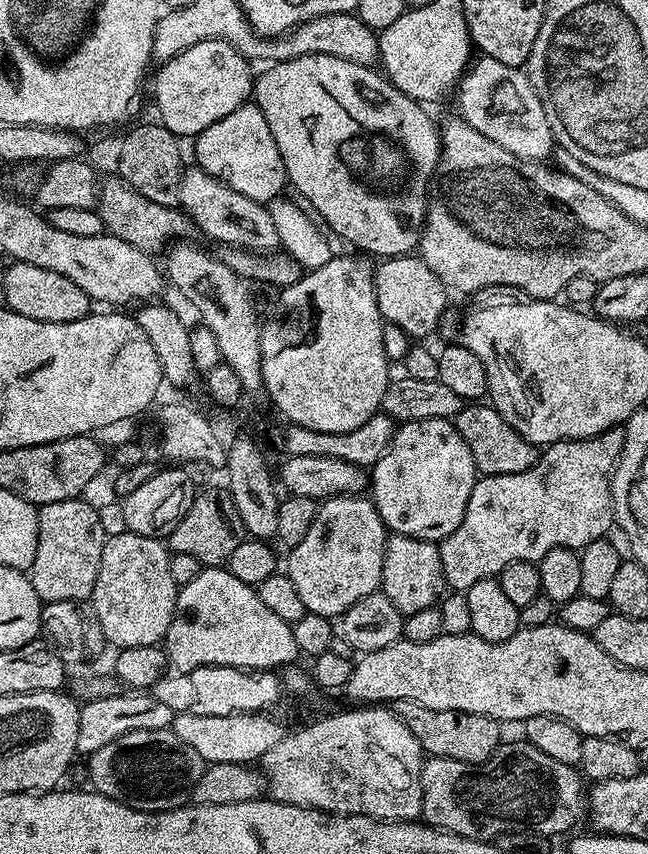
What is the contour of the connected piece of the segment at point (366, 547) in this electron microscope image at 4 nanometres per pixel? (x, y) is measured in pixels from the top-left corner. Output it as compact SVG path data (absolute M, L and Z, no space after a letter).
M364 494L332 496L317 507L306 538L288 553L286 574L302 597L305 612L339 618L358 598L381 591L384 544L389 533L375 504Z

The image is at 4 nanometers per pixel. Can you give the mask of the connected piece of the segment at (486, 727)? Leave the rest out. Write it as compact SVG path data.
M393 700L390 707L399 720L406 722L410 734L418 738L421 748L428 756L454 758L467 764L481 764L495 754L502 743L501 721L492 720L488 716L450 710L430 710L430 706L418 706L418 702L405 700Z

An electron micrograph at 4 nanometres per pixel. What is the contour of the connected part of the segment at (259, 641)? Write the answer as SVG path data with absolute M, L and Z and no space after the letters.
M201 567L198 578L179 585L176 609L162 647L176 672L202 666L230 666L245 670L280 670L297 663L292 625L278 618L258 598L255 587L238 582L227 567Z

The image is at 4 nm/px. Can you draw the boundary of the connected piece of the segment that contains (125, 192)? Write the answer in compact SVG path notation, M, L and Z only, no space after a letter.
M112 174L108 181L101 183L98 188L98 211L105 229L113 236L137 247L138 250L149 254L163 253L173 241L183 241L191 237L194 225L190 217L180 208L158 206L158 202L150 202L150 198L142 198L138 190Z

